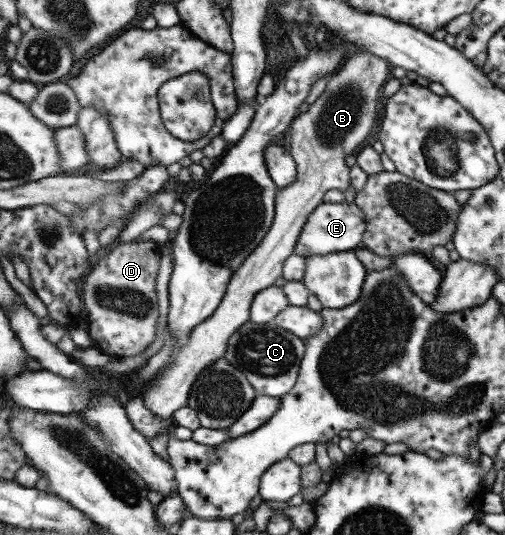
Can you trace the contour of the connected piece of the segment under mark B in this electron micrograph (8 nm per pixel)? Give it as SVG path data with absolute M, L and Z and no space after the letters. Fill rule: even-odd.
M357 50L339 65L334 74L326 77L324 90L309 104L308 110L297 114L289 124L288 152L295 164L295 179L277 190L274 197L274 216L267 233L257 244L257 248L233 271L224 296L214 312L189 332L171 367L162 370L160 379L154 381L154 385L146 390L141 399L142 406L152 412L152 416L166 422L162 433L148 441L152 452L164 461L168 459L166 444L174 427L172 414L186 406L190 385L198 372L223 357L230 335L249 320L249 306L253 296L272 286L276 278L281 276L282 264L293 253L300 229L312 210L323 202L327 190L334 189L343 193L348 188L349 167L344 163L344 157L354 155L365 144L366 136L376 124L378 92L380 86L391 77L391 67L383 58Z

